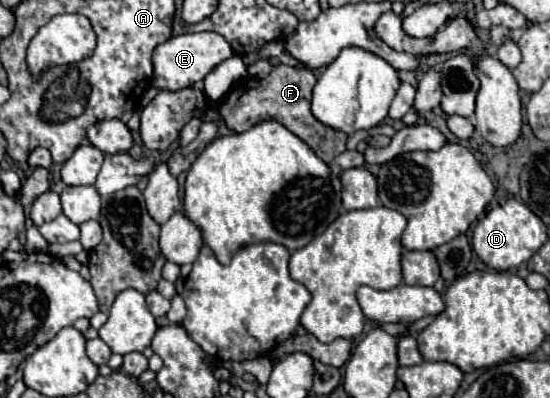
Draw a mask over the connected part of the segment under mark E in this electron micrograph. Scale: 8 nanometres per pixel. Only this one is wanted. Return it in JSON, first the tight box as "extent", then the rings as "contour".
{"extent":[153,31,233,91],"contour":[[[213,31],[171,37],[163,45],[159,45],[153,53],[153,71],[155,71],[153,85],[165,91],[179,91],[179,89],[191,87],[193,83],[203,81],[205,75],[213,71],[213,67],[217,67],[217,63],[223,63],[229,57],[233,57],[233,49],[221,35]]]}

